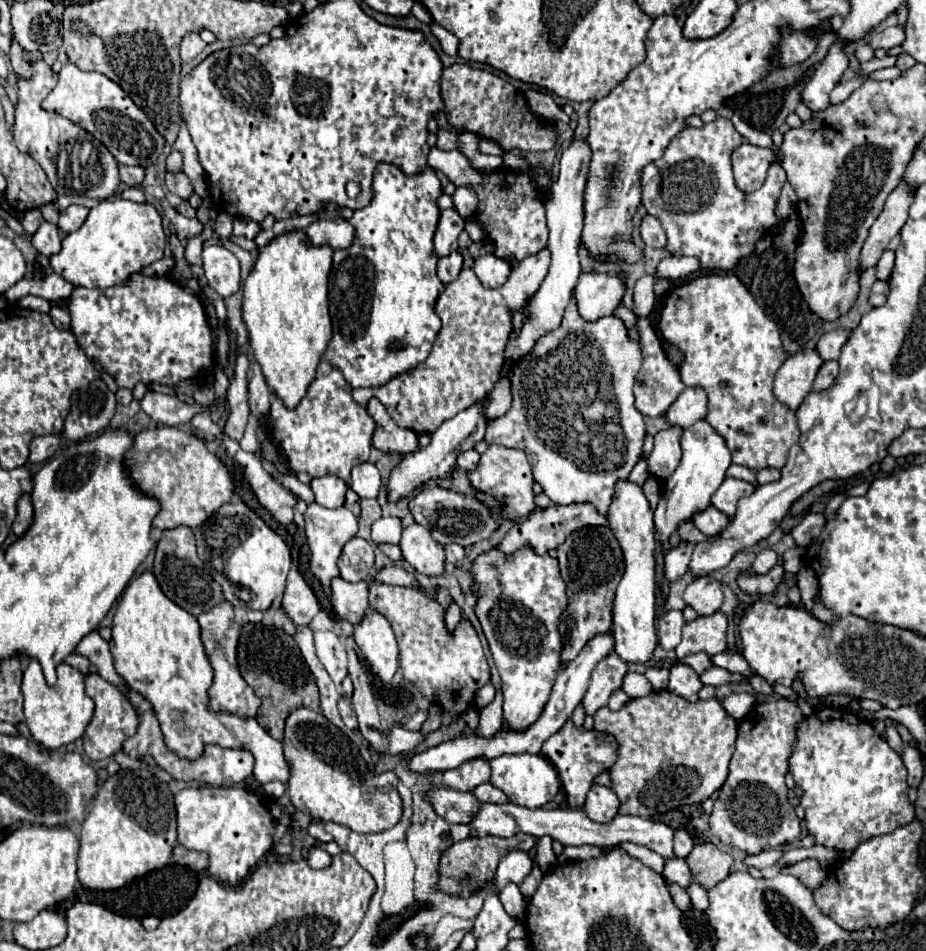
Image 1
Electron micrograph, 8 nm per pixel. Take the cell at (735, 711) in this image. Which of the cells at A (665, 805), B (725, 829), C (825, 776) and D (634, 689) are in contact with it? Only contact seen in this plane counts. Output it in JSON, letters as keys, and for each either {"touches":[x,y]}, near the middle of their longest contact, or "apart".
{"A":{"touches":[725,710]},"B":{"touches":[748,711]},"C":"apart","D":"apart"}

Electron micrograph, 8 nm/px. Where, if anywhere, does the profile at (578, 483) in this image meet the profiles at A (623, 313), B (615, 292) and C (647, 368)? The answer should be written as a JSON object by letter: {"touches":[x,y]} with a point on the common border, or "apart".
{"A":{"touches":[621,321]},"B":{"touches":[583,318]},"C":{"touches":[635,380]}}

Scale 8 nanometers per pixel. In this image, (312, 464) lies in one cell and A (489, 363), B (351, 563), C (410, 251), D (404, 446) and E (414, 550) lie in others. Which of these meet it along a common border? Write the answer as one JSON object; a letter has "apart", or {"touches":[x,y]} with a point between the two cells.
{"A":{"touches":[356,401]},"B":"apart","C":{"touches":[341,373]},"D":{"touches":[375,426]},"E":"apart"}

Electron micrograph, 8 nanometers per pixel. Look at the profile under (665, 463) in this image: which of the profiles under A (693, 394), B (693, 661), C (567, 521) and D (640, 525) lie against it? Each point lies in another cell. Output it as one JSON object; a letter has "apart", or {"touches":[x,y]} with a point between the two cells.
{"A":{"touches":[676,426]},"B":"apart","C":"apart","D":"apart"}

